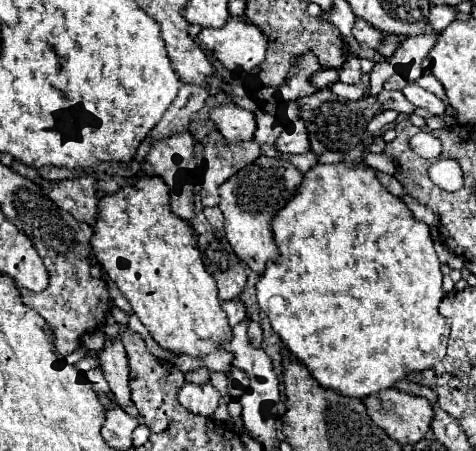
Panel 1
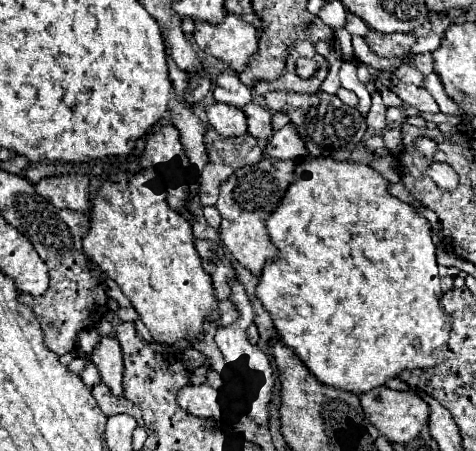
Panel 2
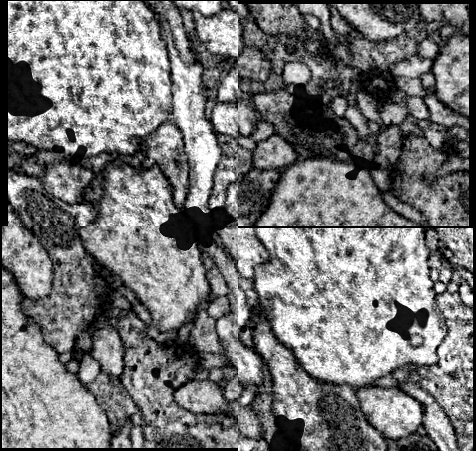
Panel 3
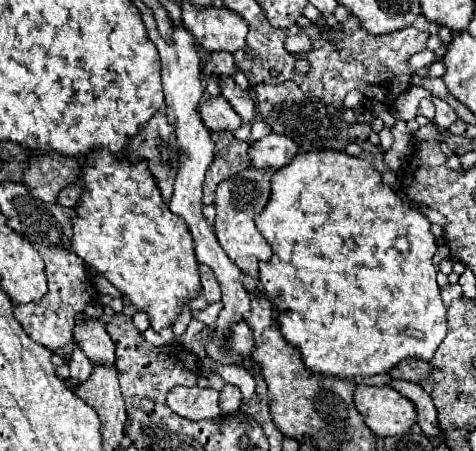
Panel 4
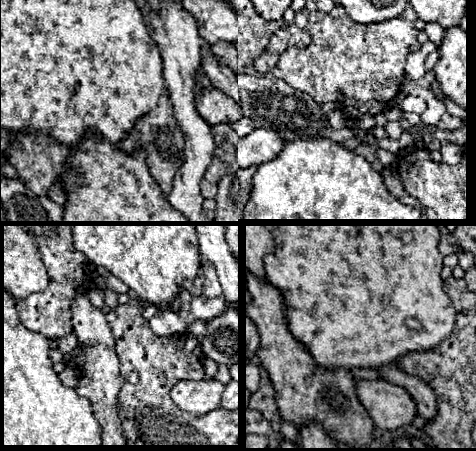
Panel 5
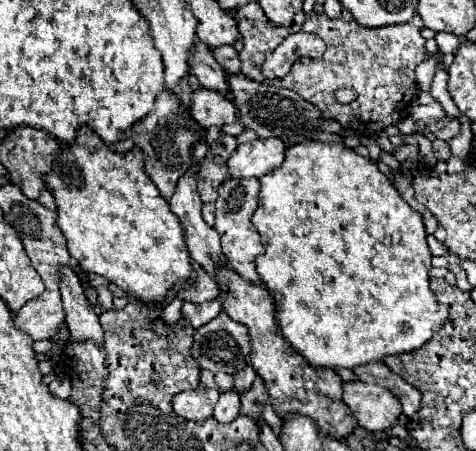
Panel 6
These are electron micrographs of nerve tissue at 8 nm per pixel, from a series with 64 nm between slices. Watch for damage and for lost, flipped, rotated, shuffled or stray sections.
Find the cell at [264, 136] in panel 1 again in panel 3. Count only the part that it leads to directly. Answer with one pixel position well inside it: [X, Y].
[246, 120]

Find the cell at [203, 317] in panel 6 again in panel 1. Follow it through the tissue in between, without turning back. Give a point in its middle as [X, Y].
[236, 310]

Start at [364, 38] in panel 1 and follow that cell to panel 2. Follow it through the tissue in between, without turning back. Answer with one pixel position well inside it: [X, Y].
[357, 27]

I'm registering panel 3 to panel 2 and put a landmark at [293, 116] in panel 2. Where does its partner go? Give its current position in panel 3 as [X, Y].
[286, 120]

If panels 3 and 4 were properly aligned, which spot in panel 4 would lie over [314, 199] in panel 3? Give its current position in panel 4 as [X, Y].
[323, 195]

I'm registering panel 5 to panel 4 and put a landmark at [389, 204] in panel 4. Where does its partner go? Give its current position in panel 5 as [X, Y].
[379, 197]

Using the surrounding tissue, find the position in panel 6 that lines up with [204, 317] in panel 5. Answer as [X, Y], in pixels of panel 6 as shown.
[200, 324]

